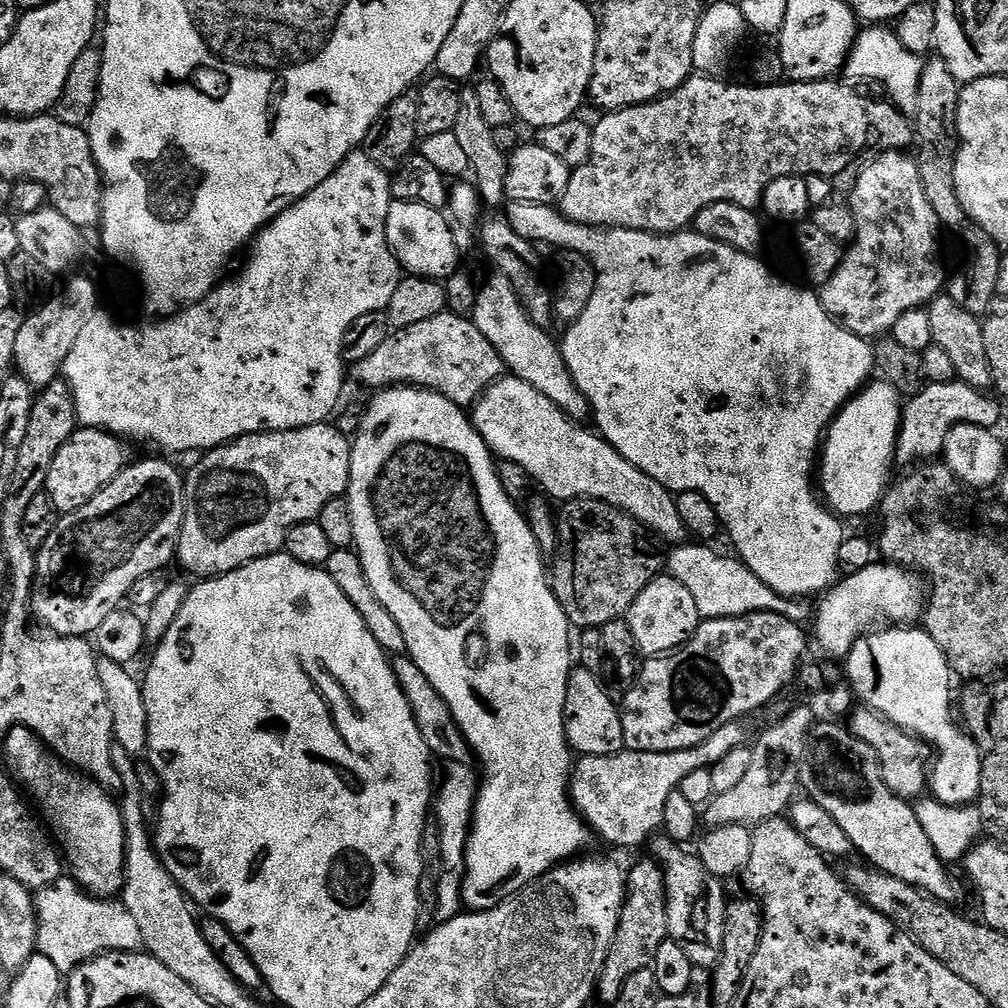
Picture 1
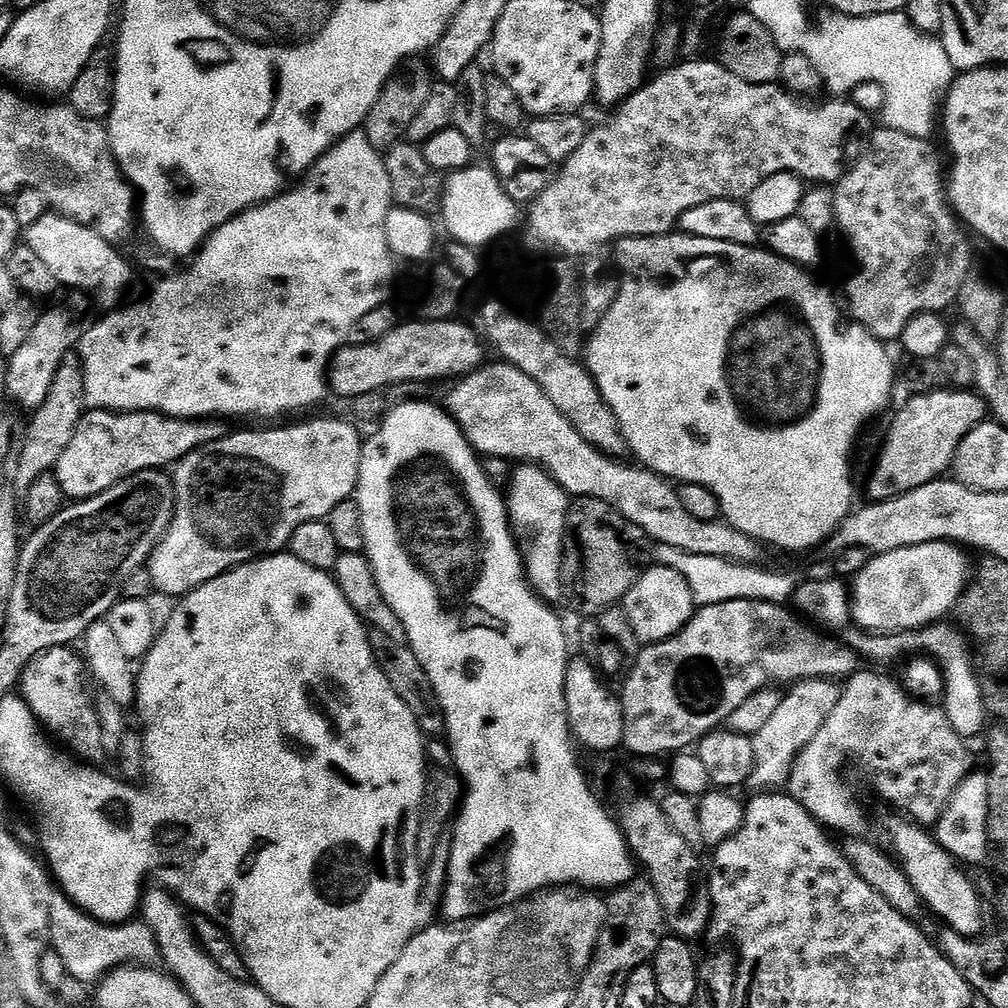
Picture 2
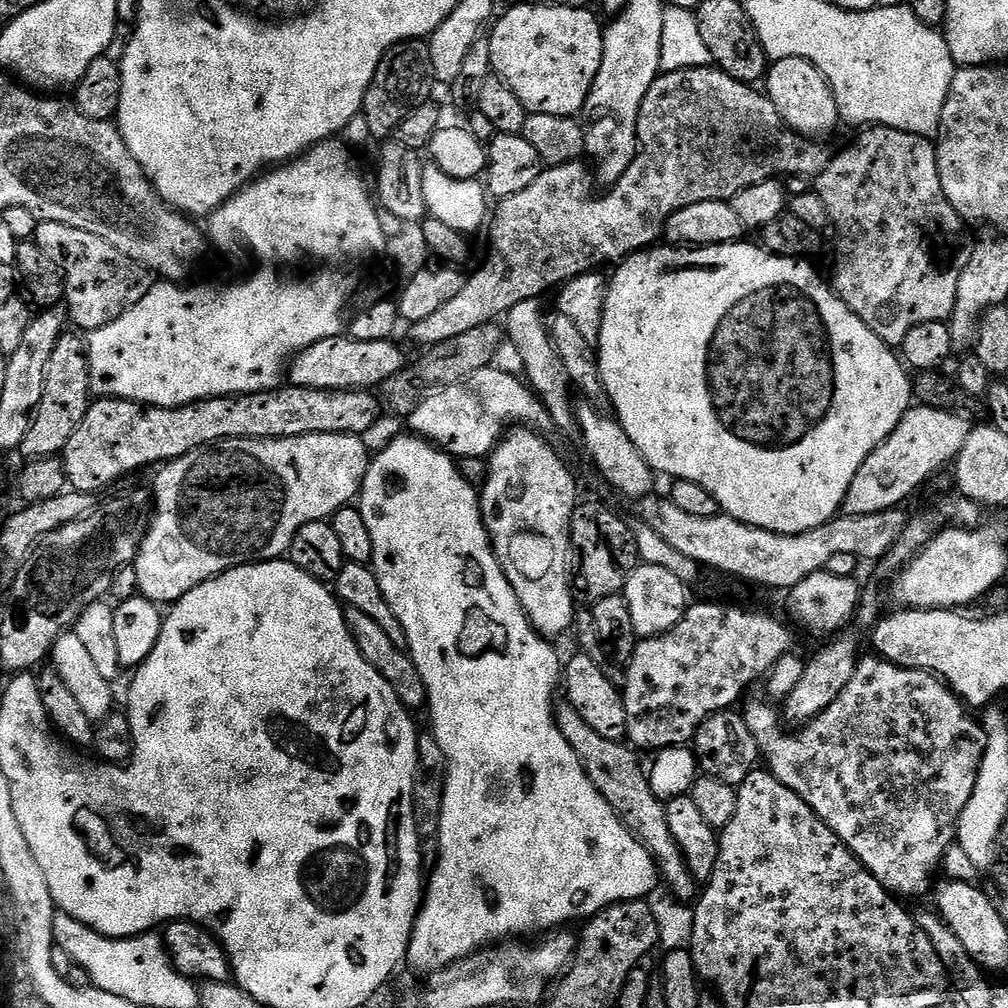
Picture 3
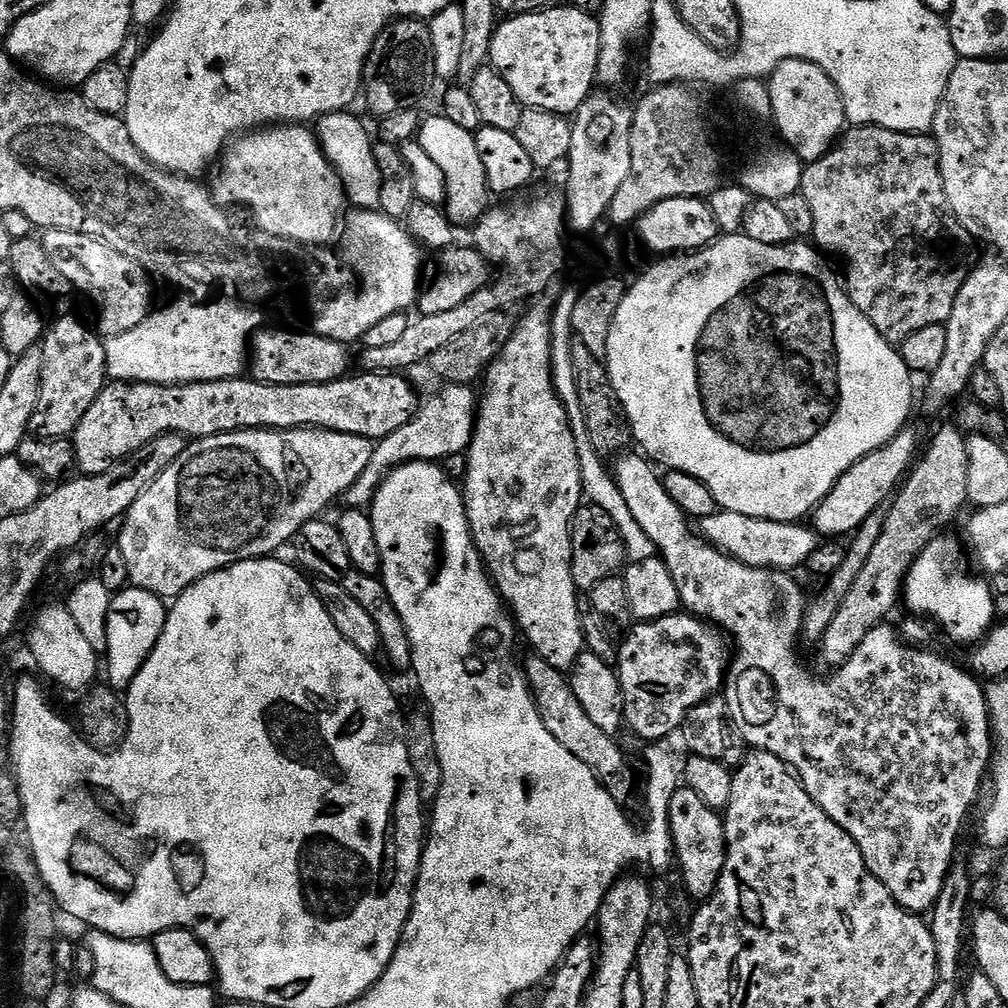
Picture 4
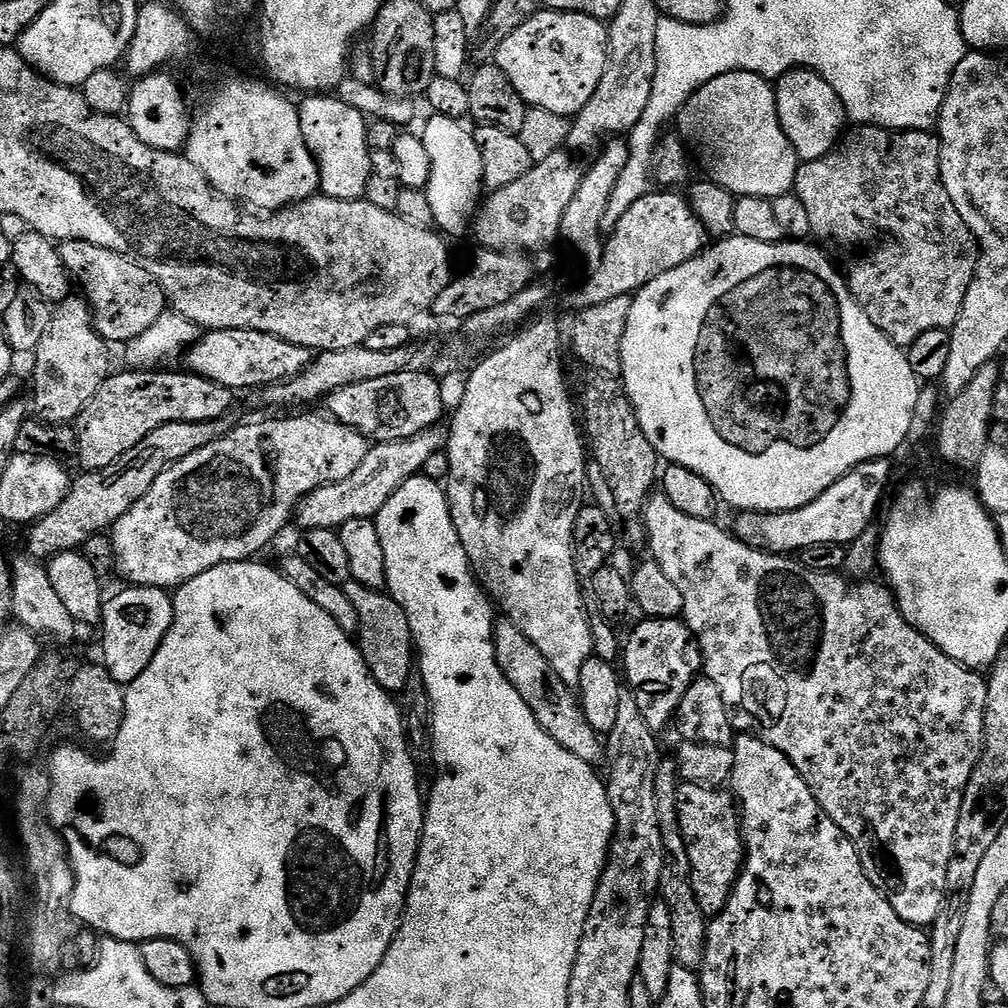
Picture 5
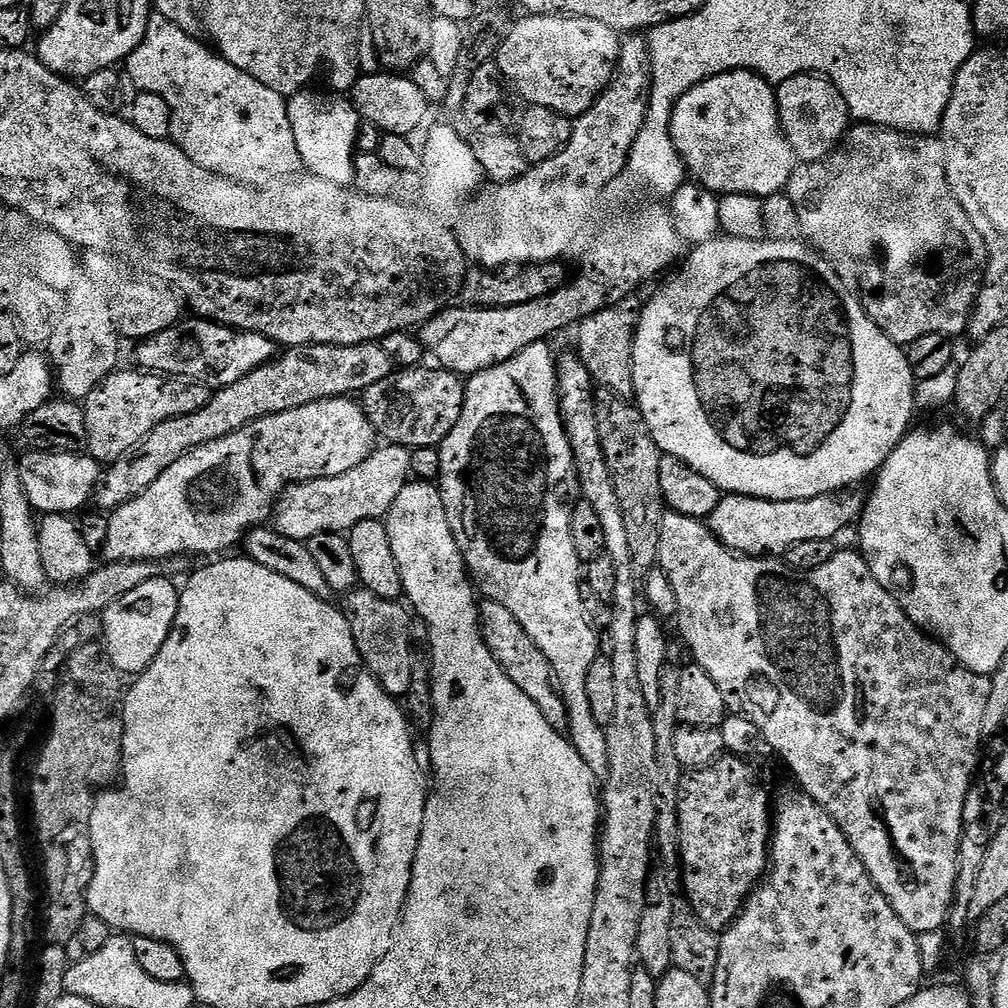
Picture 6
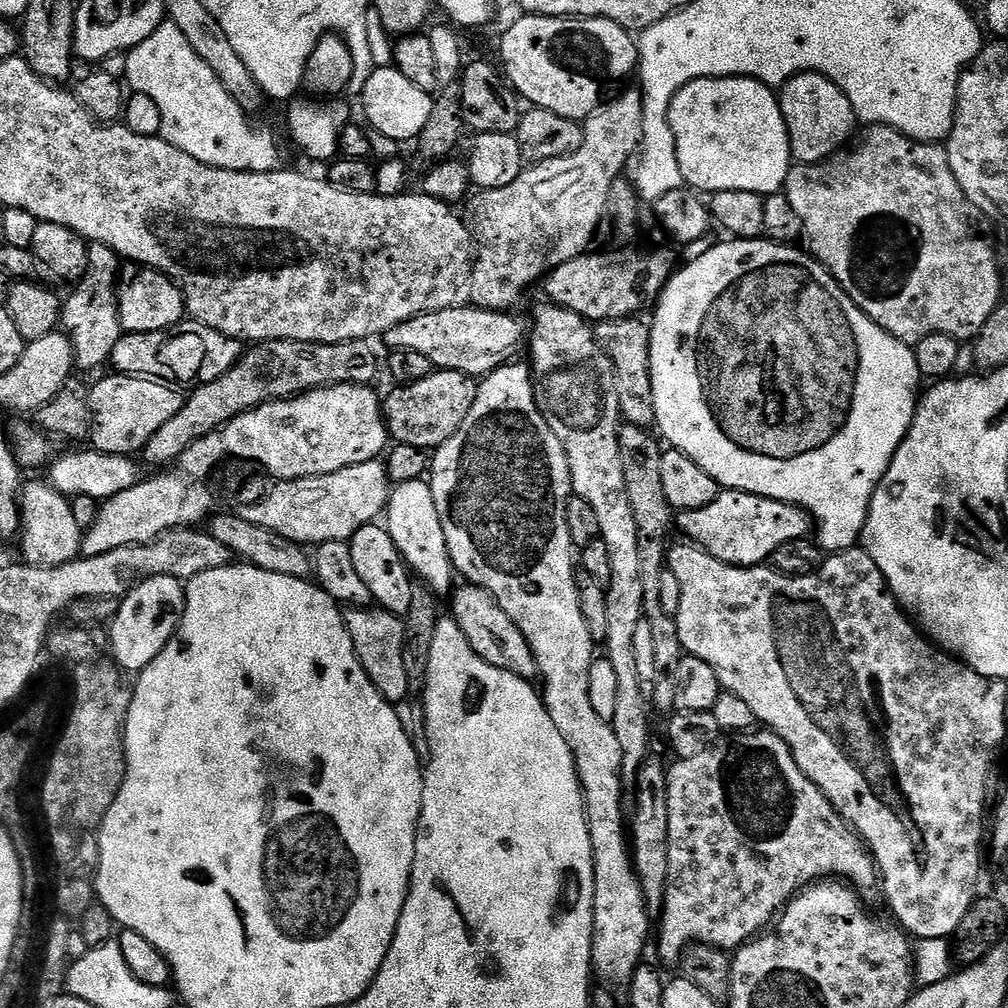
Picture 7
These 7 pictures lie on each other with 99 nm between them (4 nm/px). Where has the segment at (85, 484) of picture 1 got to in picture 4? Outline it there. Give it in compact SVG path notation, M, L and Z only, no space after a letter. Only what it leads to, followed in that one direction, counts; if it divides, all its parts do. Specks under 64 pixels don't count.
M367 370L361 373L361 376L349 374L334 382L298 386L270 386L251 378L166 385L108 382L98 398L94 398L94 406L82 414L82 422L78 422L70 437L76 451L76 466L85 476L97 476L167 432L177 432L182 437L198 441L231 432L290 432L293 428L324 428L327 432L354 434L379 442L394 434L394 430L402 430L406 422L414 419L422 400L411 381L403 375Z

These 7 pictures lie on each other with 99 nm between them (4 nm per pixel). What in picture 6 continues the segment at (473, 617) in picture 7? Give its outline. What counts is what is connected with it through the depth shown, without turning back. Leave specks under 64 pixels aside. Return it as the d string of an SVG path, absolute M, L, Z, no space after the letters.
M485 599L480 604L480 629L484 635L484 645L488 647L493 658L504 667L510 682L514 682L514 686L518 686L518 690L522 690L522 694L526 694L526 698L530 698L530 702L534 702L534 706L542 710L542 718L546 718L550 726L554 726L559 732L567 733L568 711L554 683L550 662L546 662L546 654L542 654L538 646L534 646L534 638L530 638L530 634L522 630L518 618L514 618L514 614L506 610L506 606Z

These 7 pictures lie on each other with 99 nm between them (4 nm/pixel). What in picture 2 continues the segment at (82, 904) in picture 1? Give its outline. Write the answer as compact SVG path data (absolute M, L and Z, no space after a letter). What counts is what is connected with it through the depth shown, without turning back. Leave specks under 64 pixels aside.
M63 894L53 895L50 906L50 948L62 958L68 975L89 986L103 980L115 968L155 965L160 955L154 934L142 922L104 924Z

